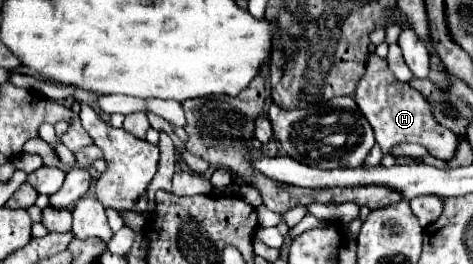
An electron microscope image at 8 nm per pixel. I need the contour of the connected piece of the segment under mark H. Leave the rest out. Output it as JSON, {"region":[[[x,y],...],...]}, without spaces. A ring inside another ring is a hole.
{"region":[[[378,55],[368,57],[366,75],[358,83],[354,101],[358,109],[362,111],[362,115],[368,119],[374,131],[376,143],[382,147],[382,153],[388,153],[390,147],[406,141],[406,143],[418,143],[426,147],[428,153],[438,159],[444,159],[444,161],[452,159],[456,151],[456,133],[448,131],[432,117],[430,103],[420,95],[420,91],[412,89],[410,85],[400,83],[394,77],[394,73],[388,69],[386,59],[380,59]]]}

